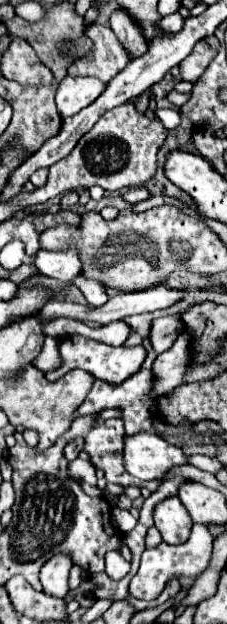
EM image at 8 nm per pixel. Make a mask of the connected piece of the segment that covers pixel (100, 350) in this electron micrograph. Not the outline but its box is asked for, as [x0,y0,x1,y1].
[45,334,145,384]

